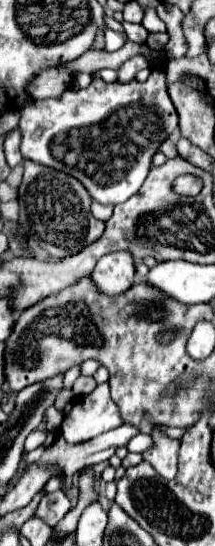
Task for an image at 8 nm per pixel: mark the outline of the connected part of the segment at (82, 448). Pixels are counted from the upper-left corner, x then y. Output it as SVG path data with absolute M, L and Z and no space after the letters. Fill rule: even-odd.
M123 424L123 426L119 426L119 428L115 428L115 430L107 432L107 434L101 434L101 436L97 436L97 438L89 440L89 442L83 442L83 444L75 444L75 446L71 446L71 444L67 444L57 432L51 432L43 446L39 446L37 450L25 454L25 462L27 462L27 464L31 464L31 462L57 464L57 466L61 466L61 468L65 470L65 476L71 476L71 474L75 474L75 472L87 468L87 466L95 466L95 464L99 464L99 462L109 460L109 458L117 452L119 446L127 446L129 440L131 440L133 436L137 436L137 434L139 434L139 428Z

